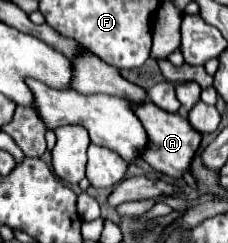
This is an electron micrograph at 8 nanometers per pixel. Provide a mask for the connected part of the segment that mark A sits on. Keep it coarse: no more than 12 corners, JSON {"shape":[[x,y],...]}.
{"shape":[[149,100],[131,104],[147,140],[139,156],[175,180],[189,172],[199,132]]}

